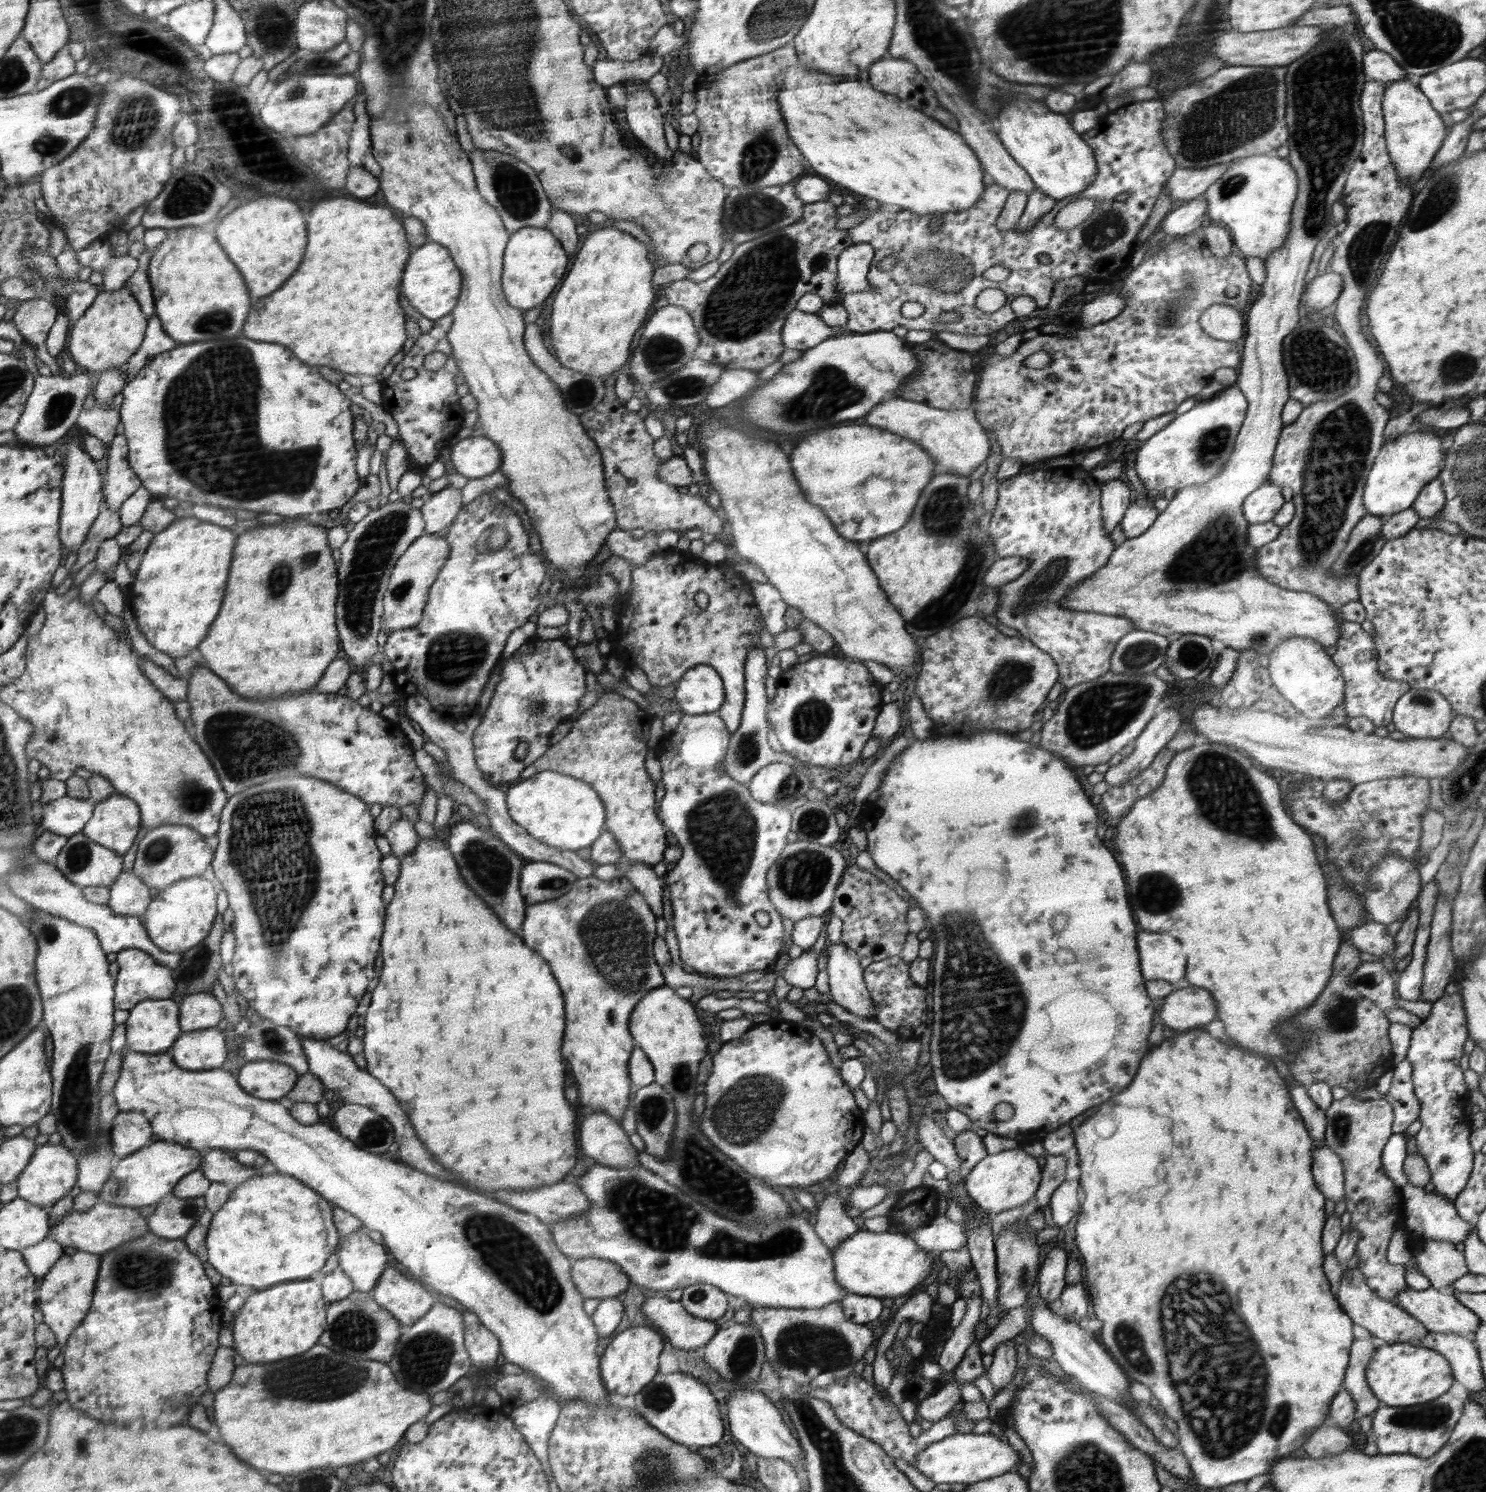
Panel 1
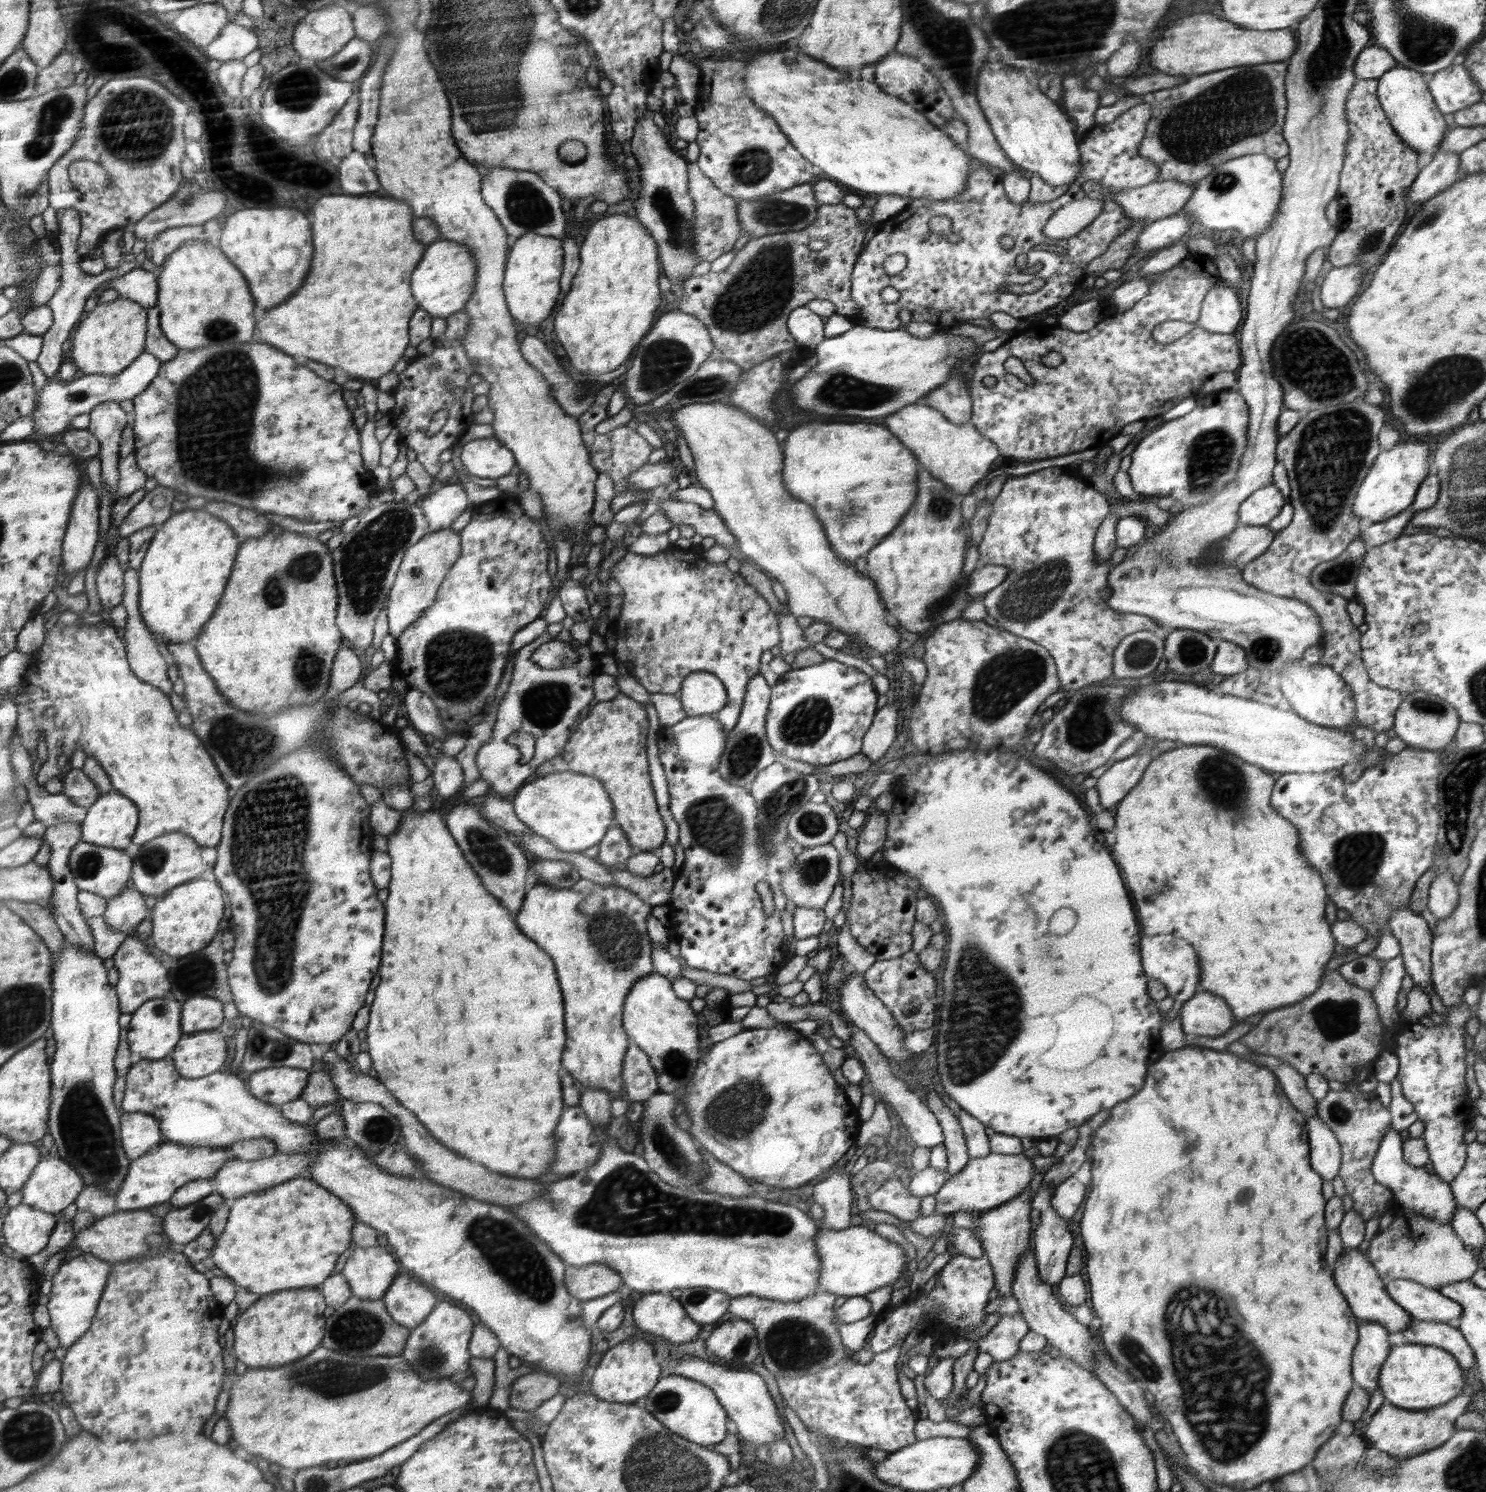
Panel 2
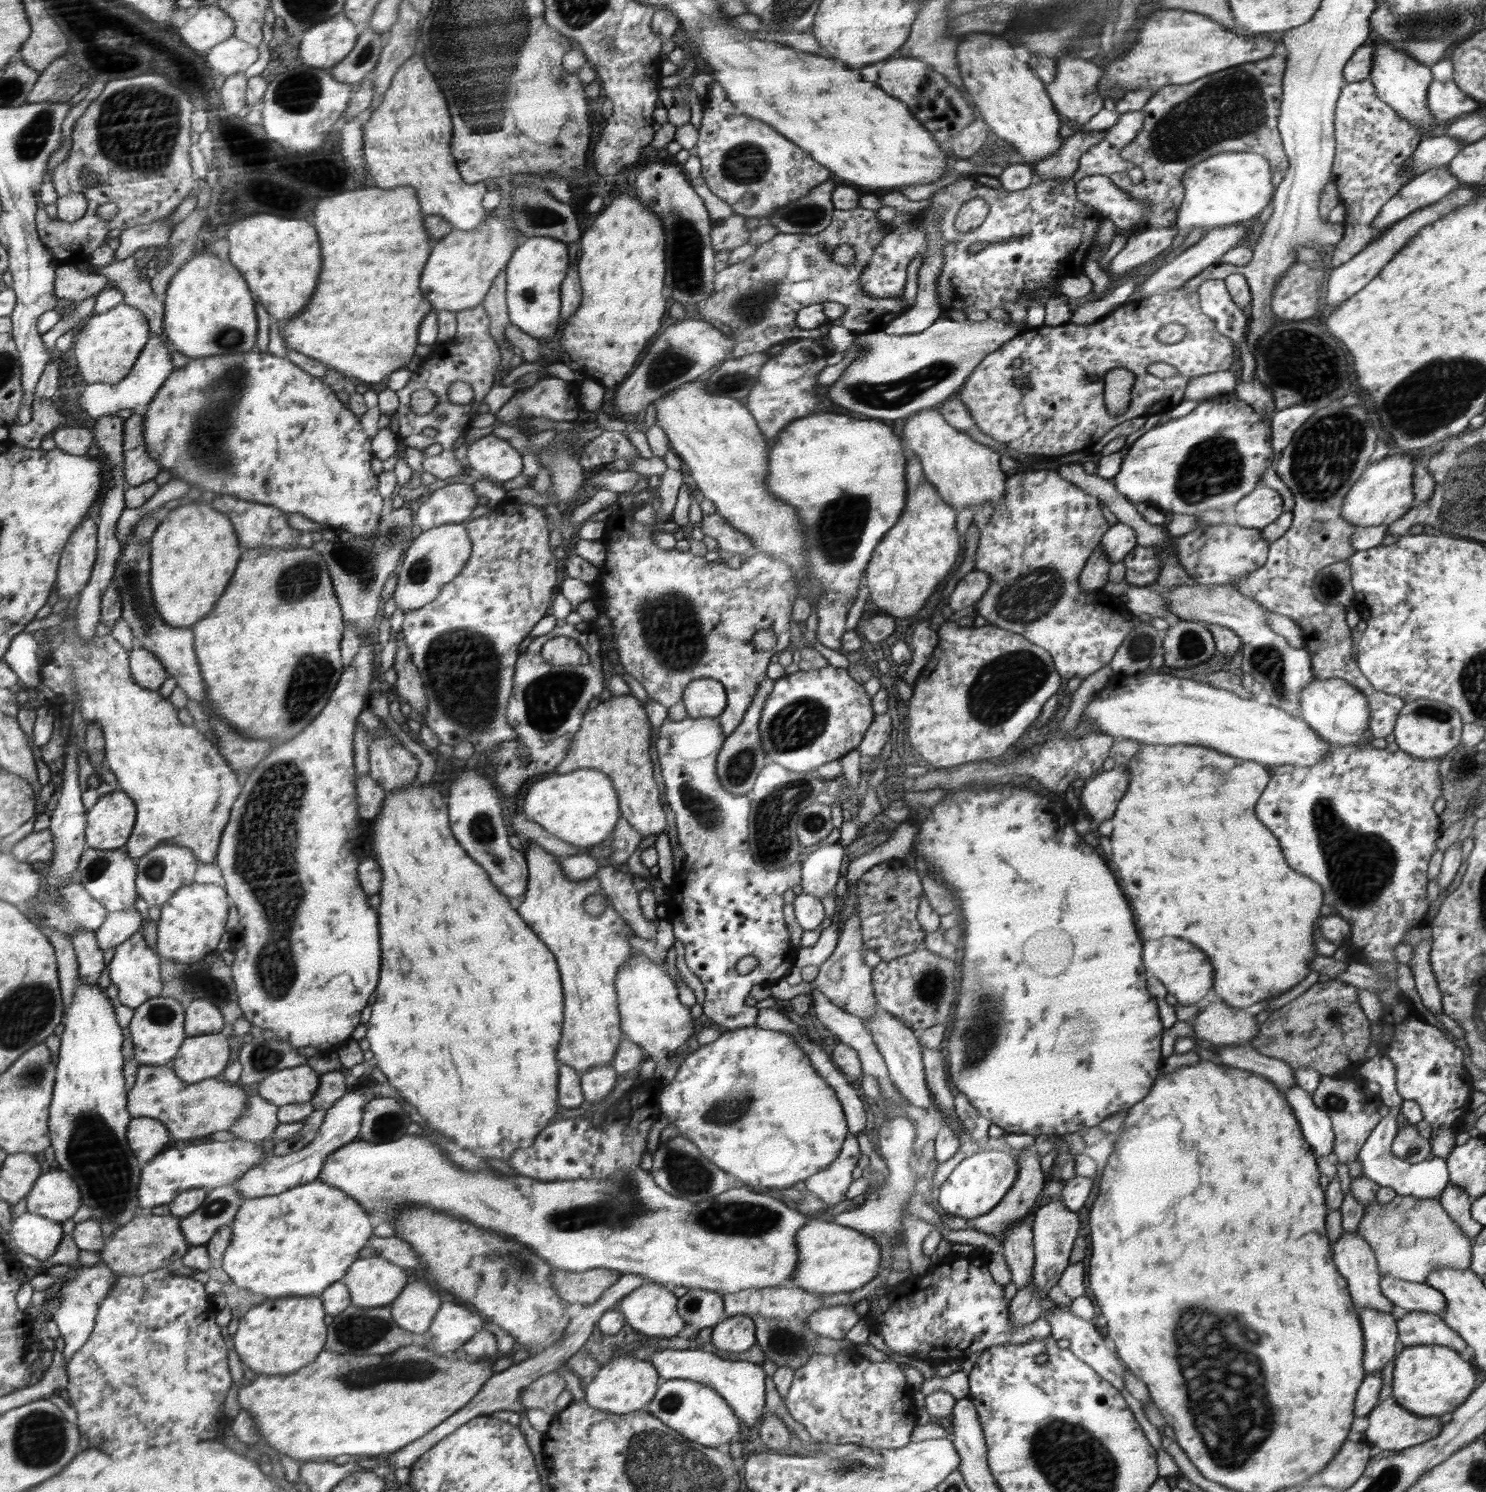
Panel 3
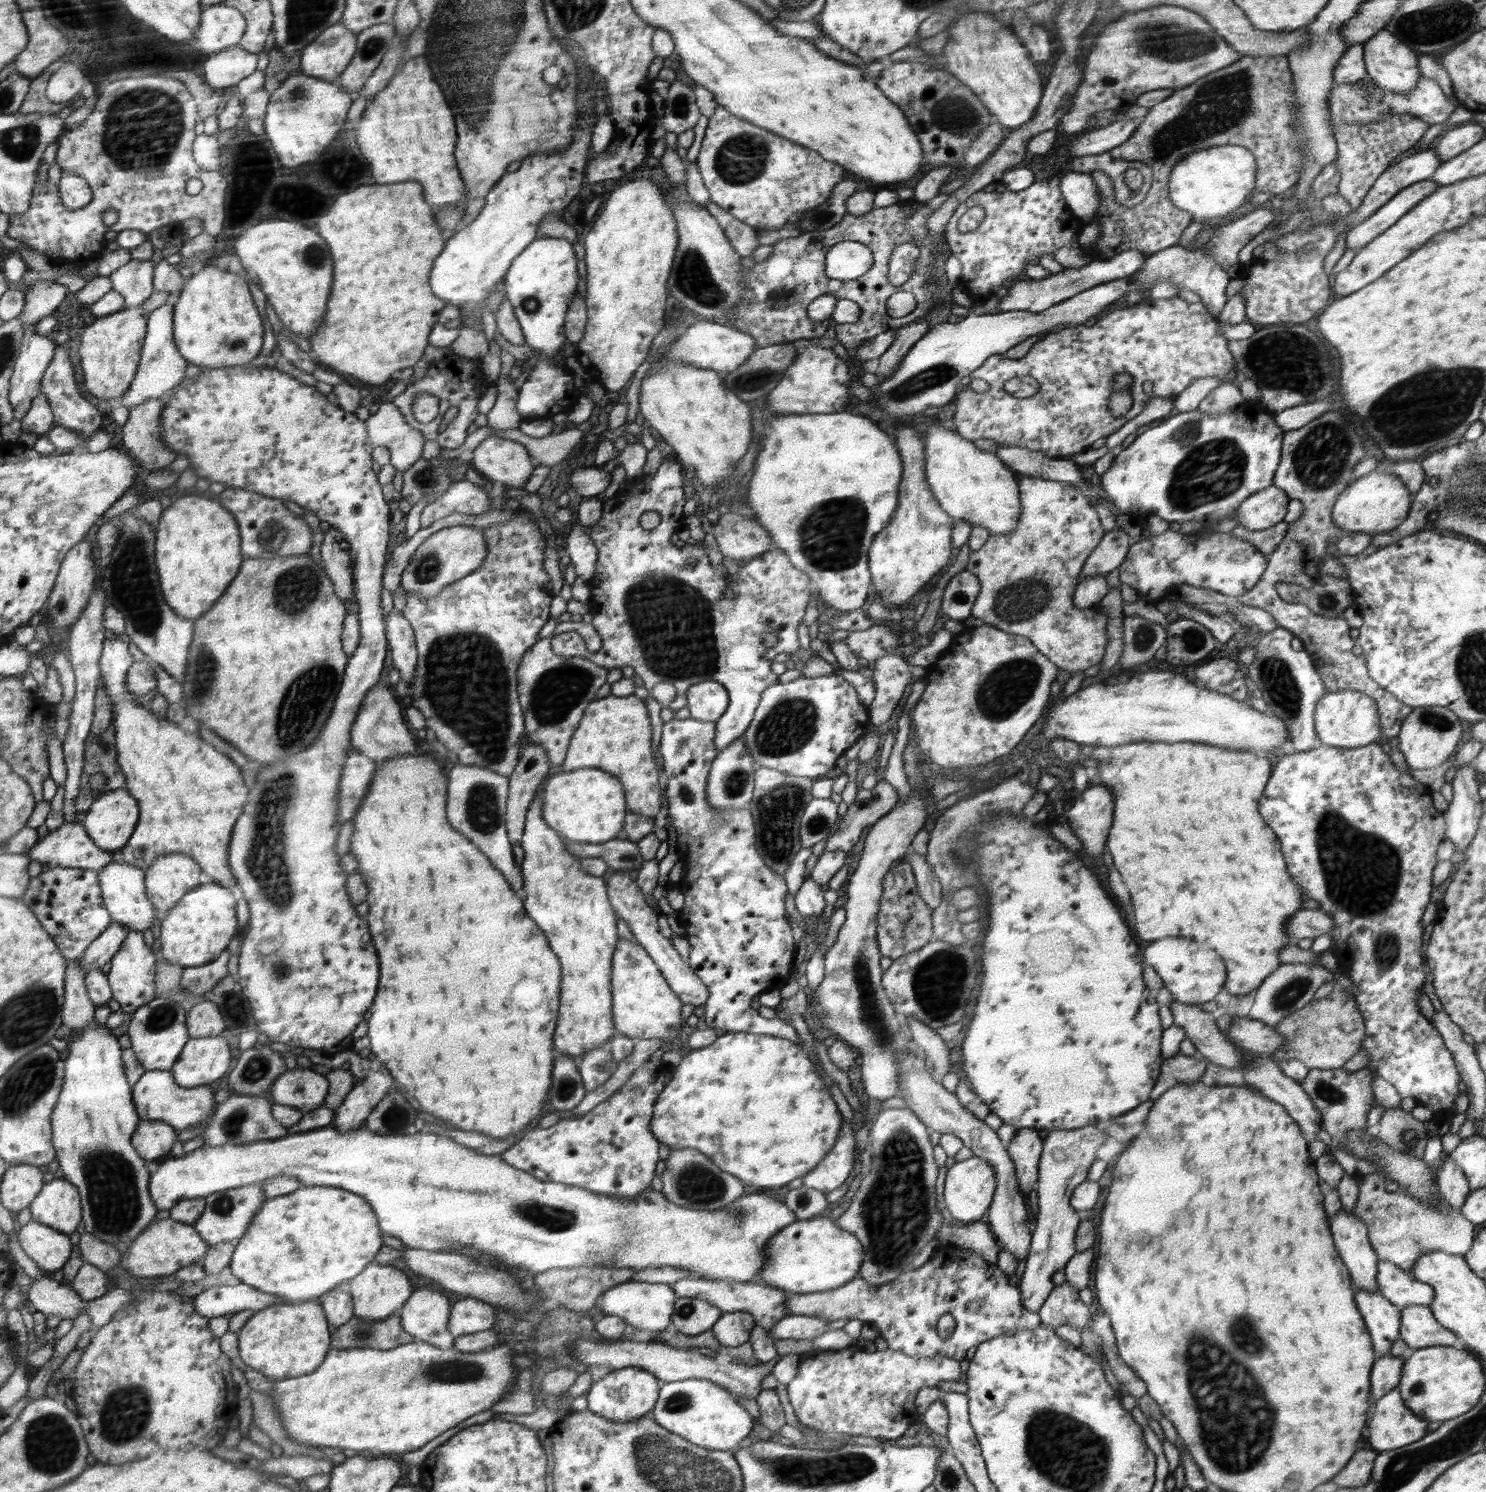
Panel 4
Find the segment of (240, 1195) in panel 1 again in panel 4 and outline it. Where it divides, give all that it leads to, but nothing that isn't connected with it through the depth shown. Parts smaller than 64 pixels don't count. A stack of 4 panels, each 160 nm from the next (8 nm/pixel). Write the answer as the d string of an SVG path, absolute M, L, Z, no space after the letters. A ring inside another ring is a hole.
M301 1186L298 1191L291 1192L290 1195L265 1199L263 1206L260 1207L260 1210L255 1214L255 1218L252 1219L251 1227L248 1228L247 1234L237 1241L229 1267L232 1269L232 1274L241 1283L247 1284L256 1290L277 1295L279 1298L287 1299L290 1302L292 1300L296 1300L296 1302L300 1300L308 1301L309 1299L321 1299L323 1295L334 1290L340 1283L354 1279L365 1267L374 1261L374 1256L376 1256L376 1252L380 1248L382 1248L382 1232L380 1232L379 1220L376 1220L374 1209L363 1196L358 1196L358 1194L344 1190L343 1188Z

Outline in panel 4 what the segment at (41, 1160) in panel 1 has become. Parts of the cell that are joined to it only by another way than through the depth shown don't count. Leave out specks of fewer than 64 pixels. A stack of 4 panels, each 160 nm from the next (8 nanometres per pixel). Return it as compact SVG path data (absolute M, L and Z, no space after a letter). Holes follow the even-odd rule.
M59 1174L46 1186L31 1206L35 1220L69 1235L83 1220L83 1197L72 1181Z

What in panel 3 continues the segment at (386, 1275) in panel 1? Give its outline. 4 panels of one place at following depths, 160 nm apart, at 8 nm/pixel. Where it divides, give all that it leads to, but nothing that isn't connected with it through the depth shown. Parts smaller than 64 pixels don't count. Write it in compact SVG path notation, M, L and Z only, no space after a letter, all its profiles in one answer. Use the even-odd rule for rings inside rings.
M409 1281L398 1298L390 1304L396 1324L419 1338L431 1328L432 1319L439 1311L440 1298L426 1282Z

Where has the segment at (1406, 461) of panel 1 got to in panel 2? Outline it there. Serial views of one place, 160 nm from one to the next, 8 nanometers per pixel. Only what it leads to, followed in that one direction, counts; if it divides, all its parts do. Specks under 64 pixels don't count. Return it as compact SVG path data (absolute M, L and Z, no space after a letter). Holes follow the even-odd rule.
M1400 442L1394 448L1380 451L1370 472L1366 474L1364 482L1354 500L1352 514L1360 519L1369 519L1372 523L1388 520L1396 514L1411 507L1420 484L1429 476L1428 454L1430 447L1427 443Z

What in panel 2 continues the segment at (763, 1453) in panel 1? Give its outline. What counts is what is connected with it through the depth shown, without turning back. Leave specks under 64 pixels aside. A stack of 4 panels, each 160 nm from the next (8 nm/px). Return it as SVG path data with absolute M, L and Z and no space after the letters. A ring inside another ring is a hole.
M684 1356L678 1358L670 1375L686 1376L690 1380L699 1381L708 1385L717 1397L720 1404L727 1409L727 1415L736 1424L740 1440L748 1440L754 1446L775 1443L774 1438L784 1436L784 1426L780 1424L778 1408L774 1406L764 1380L750 1369L737 1369L706 1362L696 1356Z

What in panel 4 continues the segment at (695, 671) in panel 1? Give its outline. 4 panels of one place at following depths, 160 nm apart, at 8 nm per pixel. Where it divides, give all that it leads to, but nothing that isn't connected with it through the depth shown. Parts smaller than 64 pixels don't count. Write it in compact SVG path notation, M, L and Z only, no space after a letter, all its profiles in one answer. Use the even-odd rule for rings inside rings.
M707 680L687 691L687 707L692 718L715 723L728 706L728 692L723 684Z

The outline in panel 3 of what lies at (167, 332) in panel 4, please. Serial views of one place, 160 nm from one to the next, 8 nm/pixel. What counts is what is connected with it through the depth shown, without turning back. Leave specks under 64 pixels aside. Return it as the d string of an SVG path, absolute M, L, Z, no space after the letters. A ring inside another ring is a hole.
M153 334L143 354L140 355L139 362L136 363L134 370L125 380L118 384L97 382L86 387L79 400L82 410L98 420L102 416L116 414L123 408L124 410L129 408L136 411L152 404L159 390L162 390L163 384L166 384L169 376L172 376L172 371L176 369L172 364L172 353L169 346L172 346L171 342L167 343L162 335Z

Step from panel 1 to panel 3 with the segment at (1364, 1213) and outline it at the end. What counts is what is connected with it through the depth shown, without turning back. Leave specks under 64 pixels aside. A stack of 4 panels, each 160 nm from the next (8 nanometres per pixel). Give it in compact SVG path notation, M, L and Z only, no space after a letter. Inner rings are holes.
M1324 1076L1316 1090L1311 1094L1315 1105L1326 1112L1332 1123L1332 1130L1335 1134L1333 1154L1341 1164L1346 1164L1349 1168L1351 1178L1351 1193L1354 1198L1364 1206L1376 1200L1376 1192L1381 1187L1374 1183L1367 1176L1363 1175L1359 1152L1365 1140L1370 1136L1376 1125L1379 1125L1380 1115L1378 1109L1383 1104L1380 1095L1367 1090L1366 1086L1354 1082L1354 1080L1340 1080L1335 1076Z

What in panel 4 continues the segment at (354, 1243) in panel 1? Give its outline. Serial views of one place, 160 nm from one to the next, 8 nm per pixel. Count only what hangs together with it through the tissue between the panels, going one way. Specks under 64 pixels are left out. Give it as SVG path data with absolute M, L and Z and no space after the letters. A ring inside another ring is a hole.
M376 1261L370 1263L358 1276L347 1283L354 1298L354 1315L366 1320L384 1320L392 1314L397 1314L412 1294L412 1286L406 1274L402 1274L392 1265L383 1266Z

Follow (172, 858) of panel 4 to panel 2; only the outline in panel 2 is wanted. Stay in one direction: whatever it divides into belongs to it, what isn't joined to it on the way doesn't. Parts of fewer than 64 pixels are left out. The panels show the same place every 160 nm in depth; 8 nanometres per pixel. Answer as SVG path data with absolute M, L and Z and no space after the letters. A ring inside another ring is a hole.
M172 832L159 836L147 842L141 852L135 858L133 870L134 887L146 895L161 899L174 887L179 887L182 883L201 877L203 872L210 867L203 858L200 858L200 844L187 833Z

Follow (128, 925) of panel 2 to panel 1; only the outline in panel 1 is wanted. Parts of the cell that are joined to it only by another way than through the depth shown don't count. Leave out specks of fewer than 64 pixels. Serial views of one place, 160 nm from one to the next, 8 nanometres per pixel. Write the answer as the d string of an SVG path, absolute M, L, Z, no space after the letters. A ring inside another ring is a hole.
M125 870L111 886L109 905L116 913L144 916L152 904L152 887L135 870Z

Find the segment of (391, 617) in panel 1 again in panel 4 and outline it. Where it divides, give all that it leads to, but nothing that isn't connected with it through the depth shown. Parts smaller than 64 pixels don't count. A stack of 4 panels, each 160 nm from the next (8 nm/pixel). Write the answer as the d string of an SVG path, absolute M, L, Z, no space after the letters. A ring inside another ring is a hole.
M454 526L434 532L418 546L409 565L402 571L401 586L407 595L422 595L432 598L444 587L450 586L458 579L463 579L483 566L487 558L487 540L480 528Z

